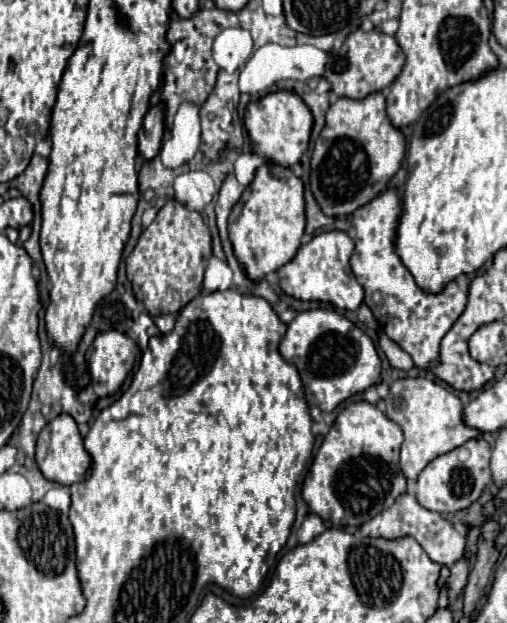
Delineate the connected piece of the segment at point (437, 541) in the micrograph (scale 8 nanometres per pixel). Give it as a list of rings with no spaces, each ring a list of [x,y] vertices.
[[[404,493],[396,499],[396,503],[378,513],[374,519],[370,519],[368,523],[362,525],[362,535],[366,537],[384,537],[384,539],[398,539],[402,535],[412,535],[420,545],[422,549],[430,555],[432,561],[440,563],[440,565],[452,565],[454,561],[462,559],[464,555],[464,543],[466,543],[466,537],[462,533],[458,533],[450,521],[446,521],[440,513],[436,511],[428,511],[424,509],[418,501],[416,501],[416,495],[414,493]]]

